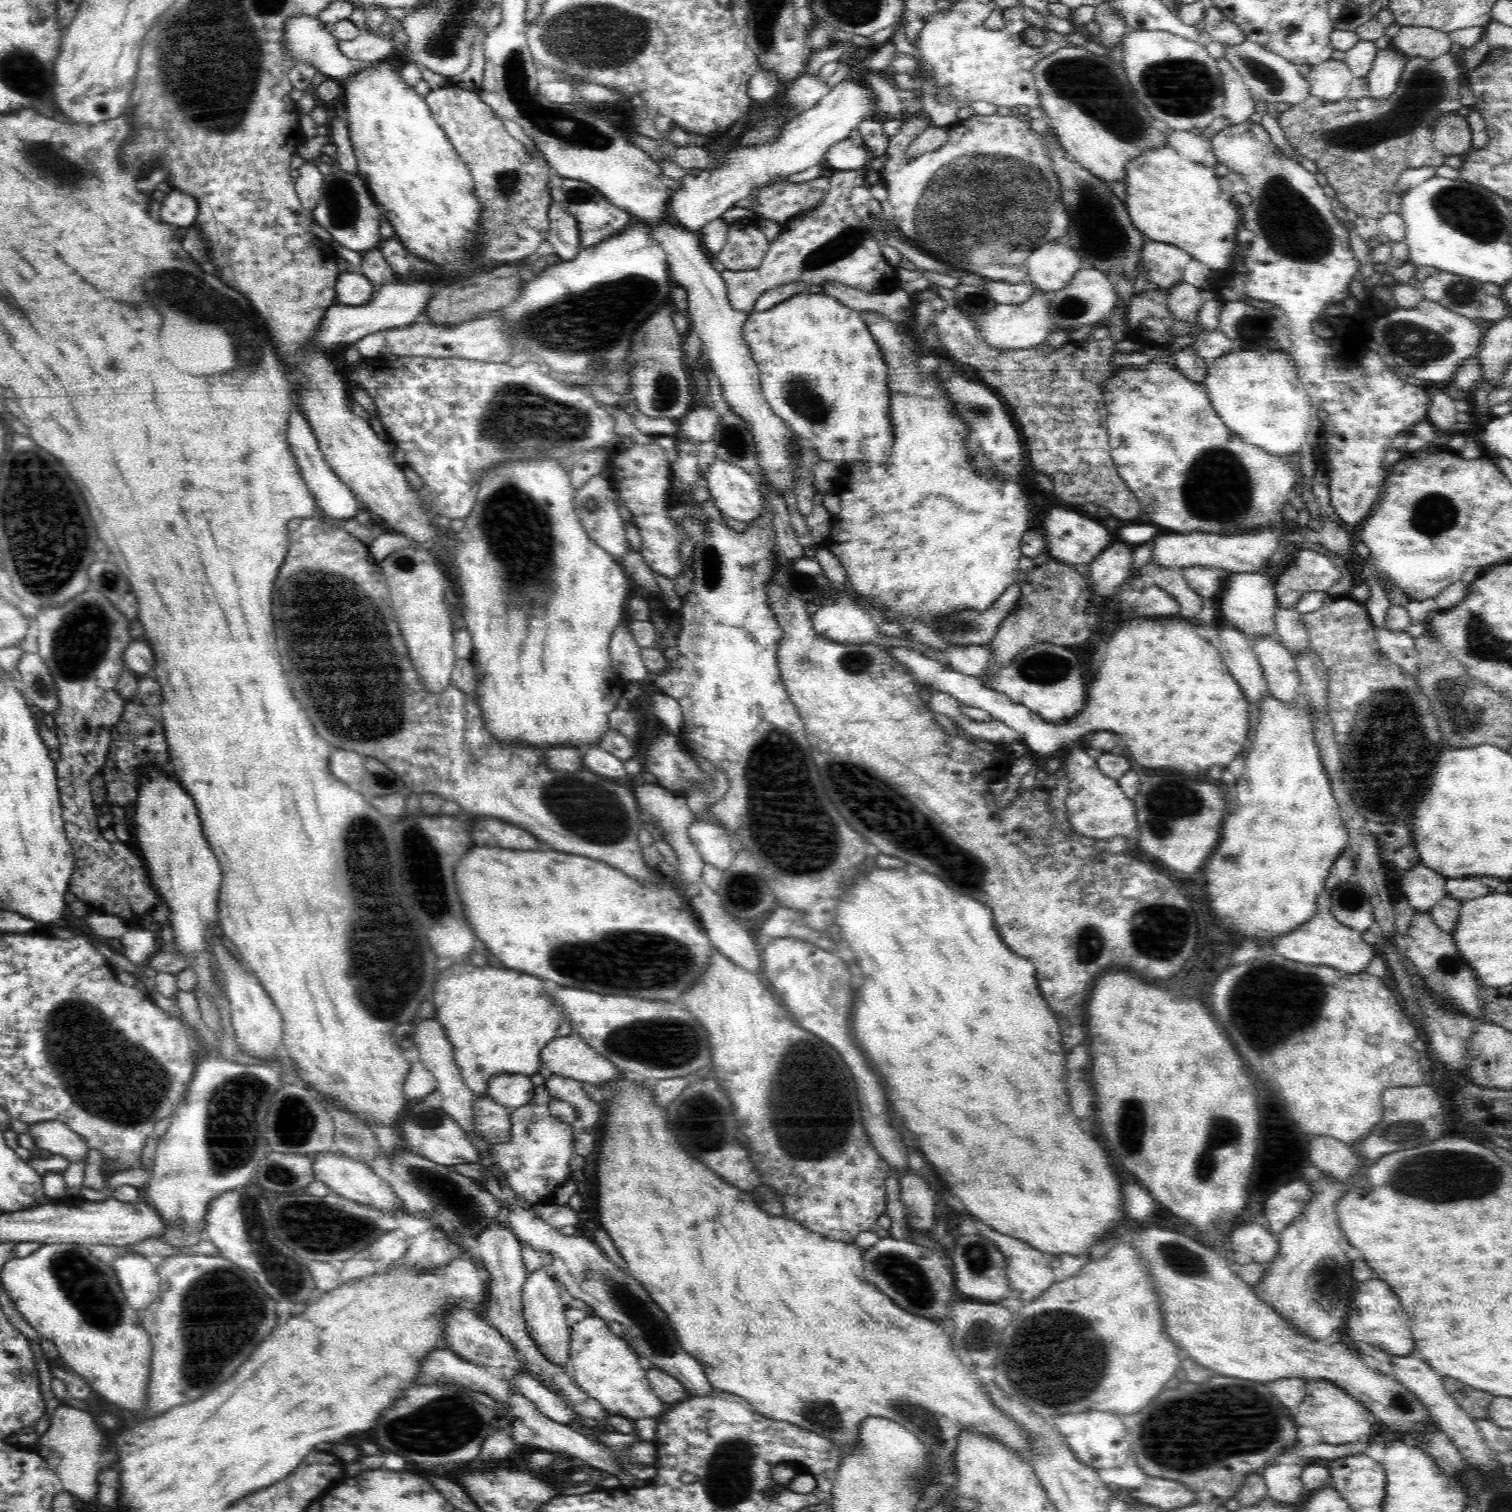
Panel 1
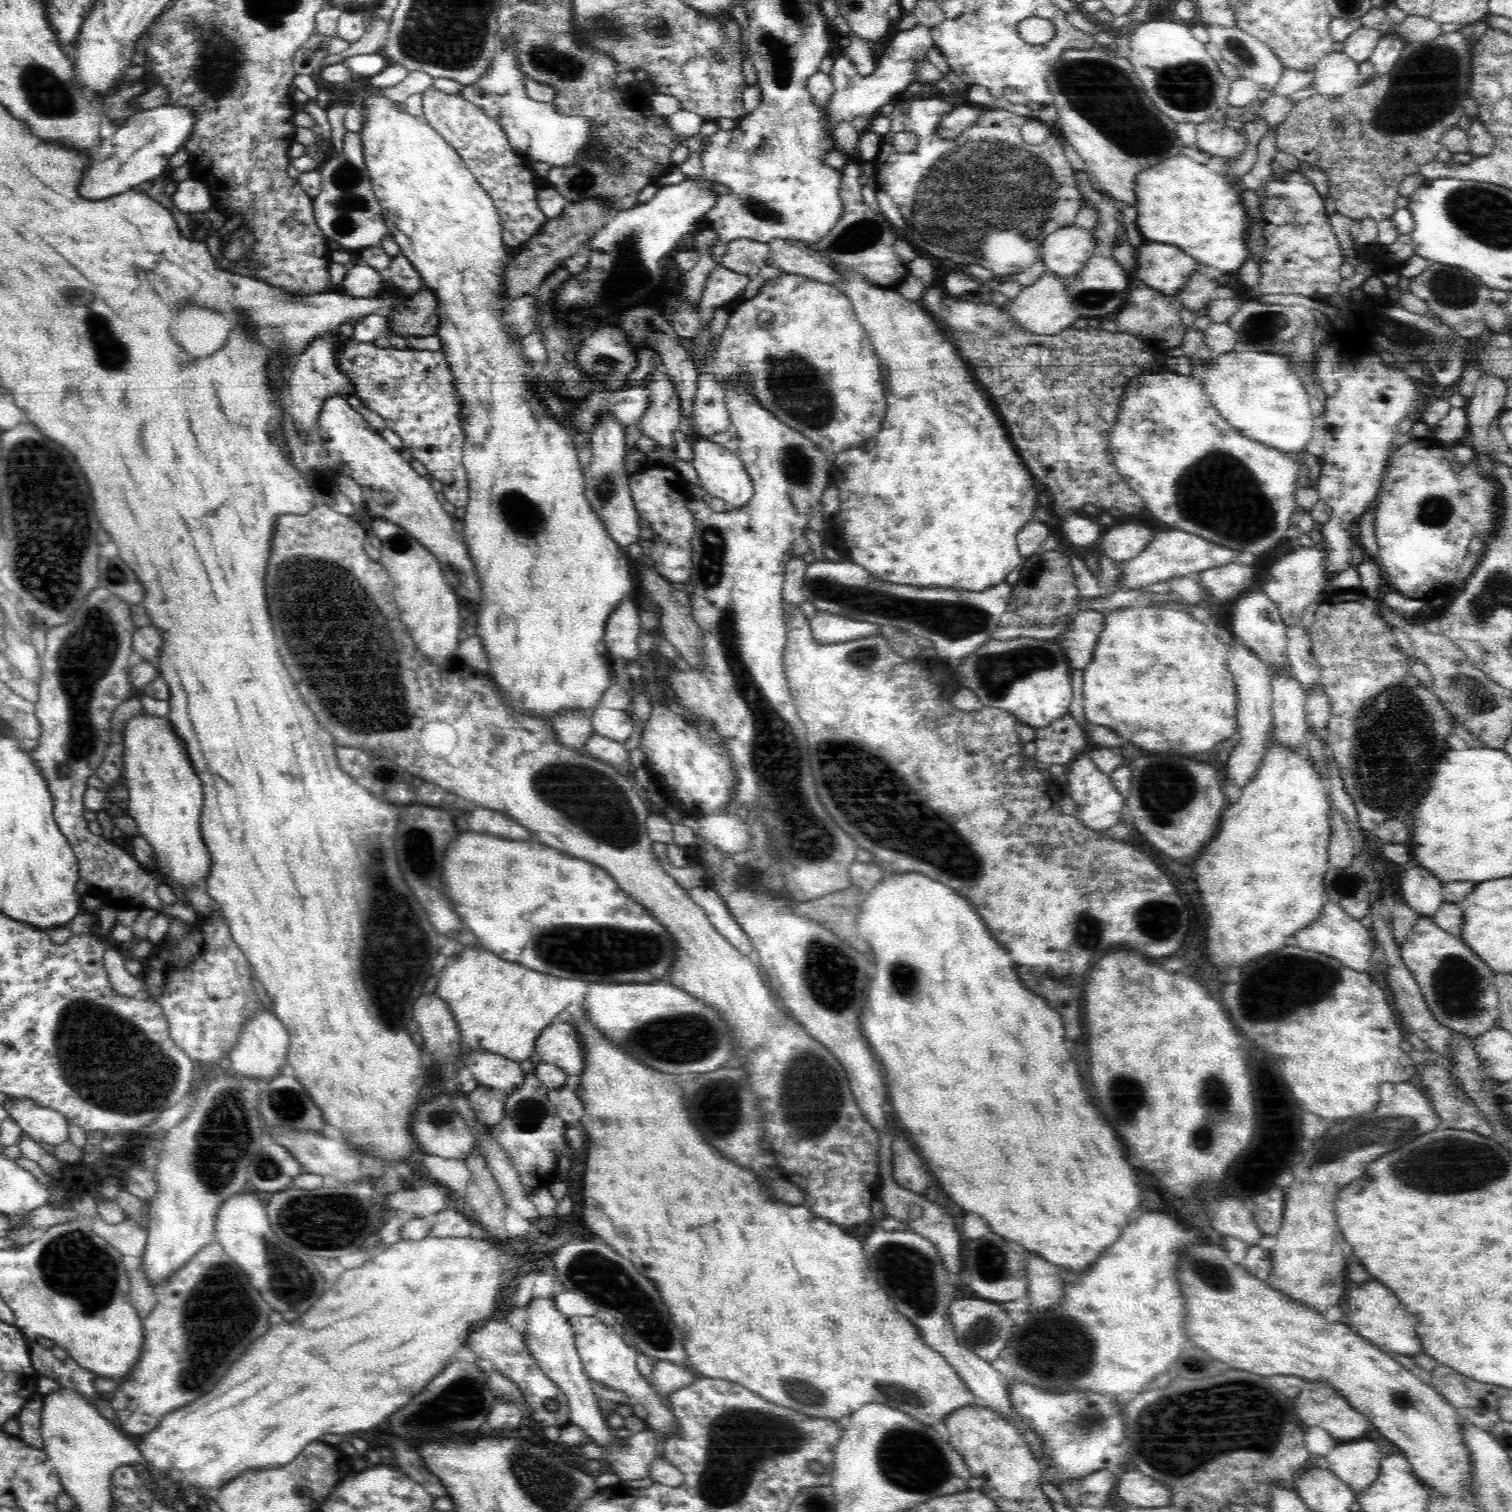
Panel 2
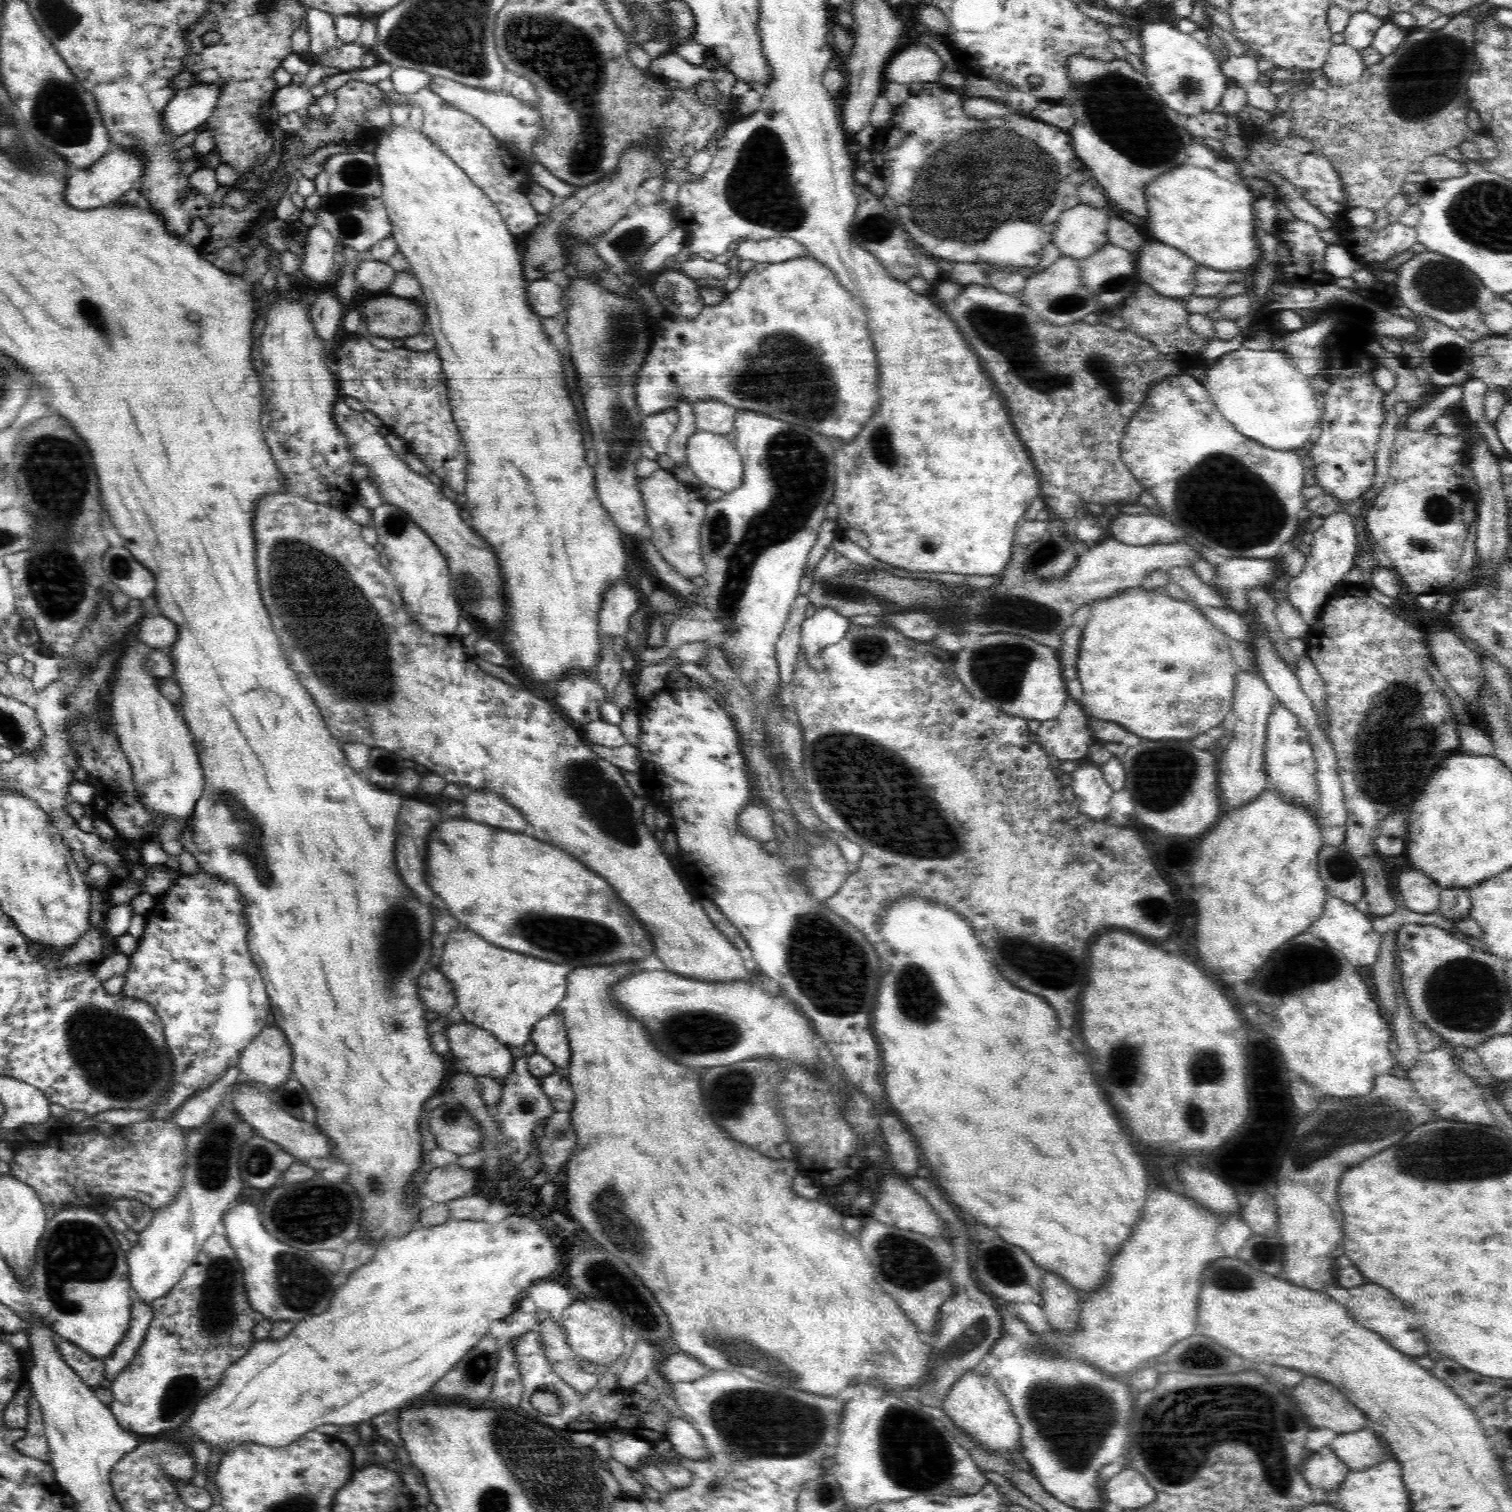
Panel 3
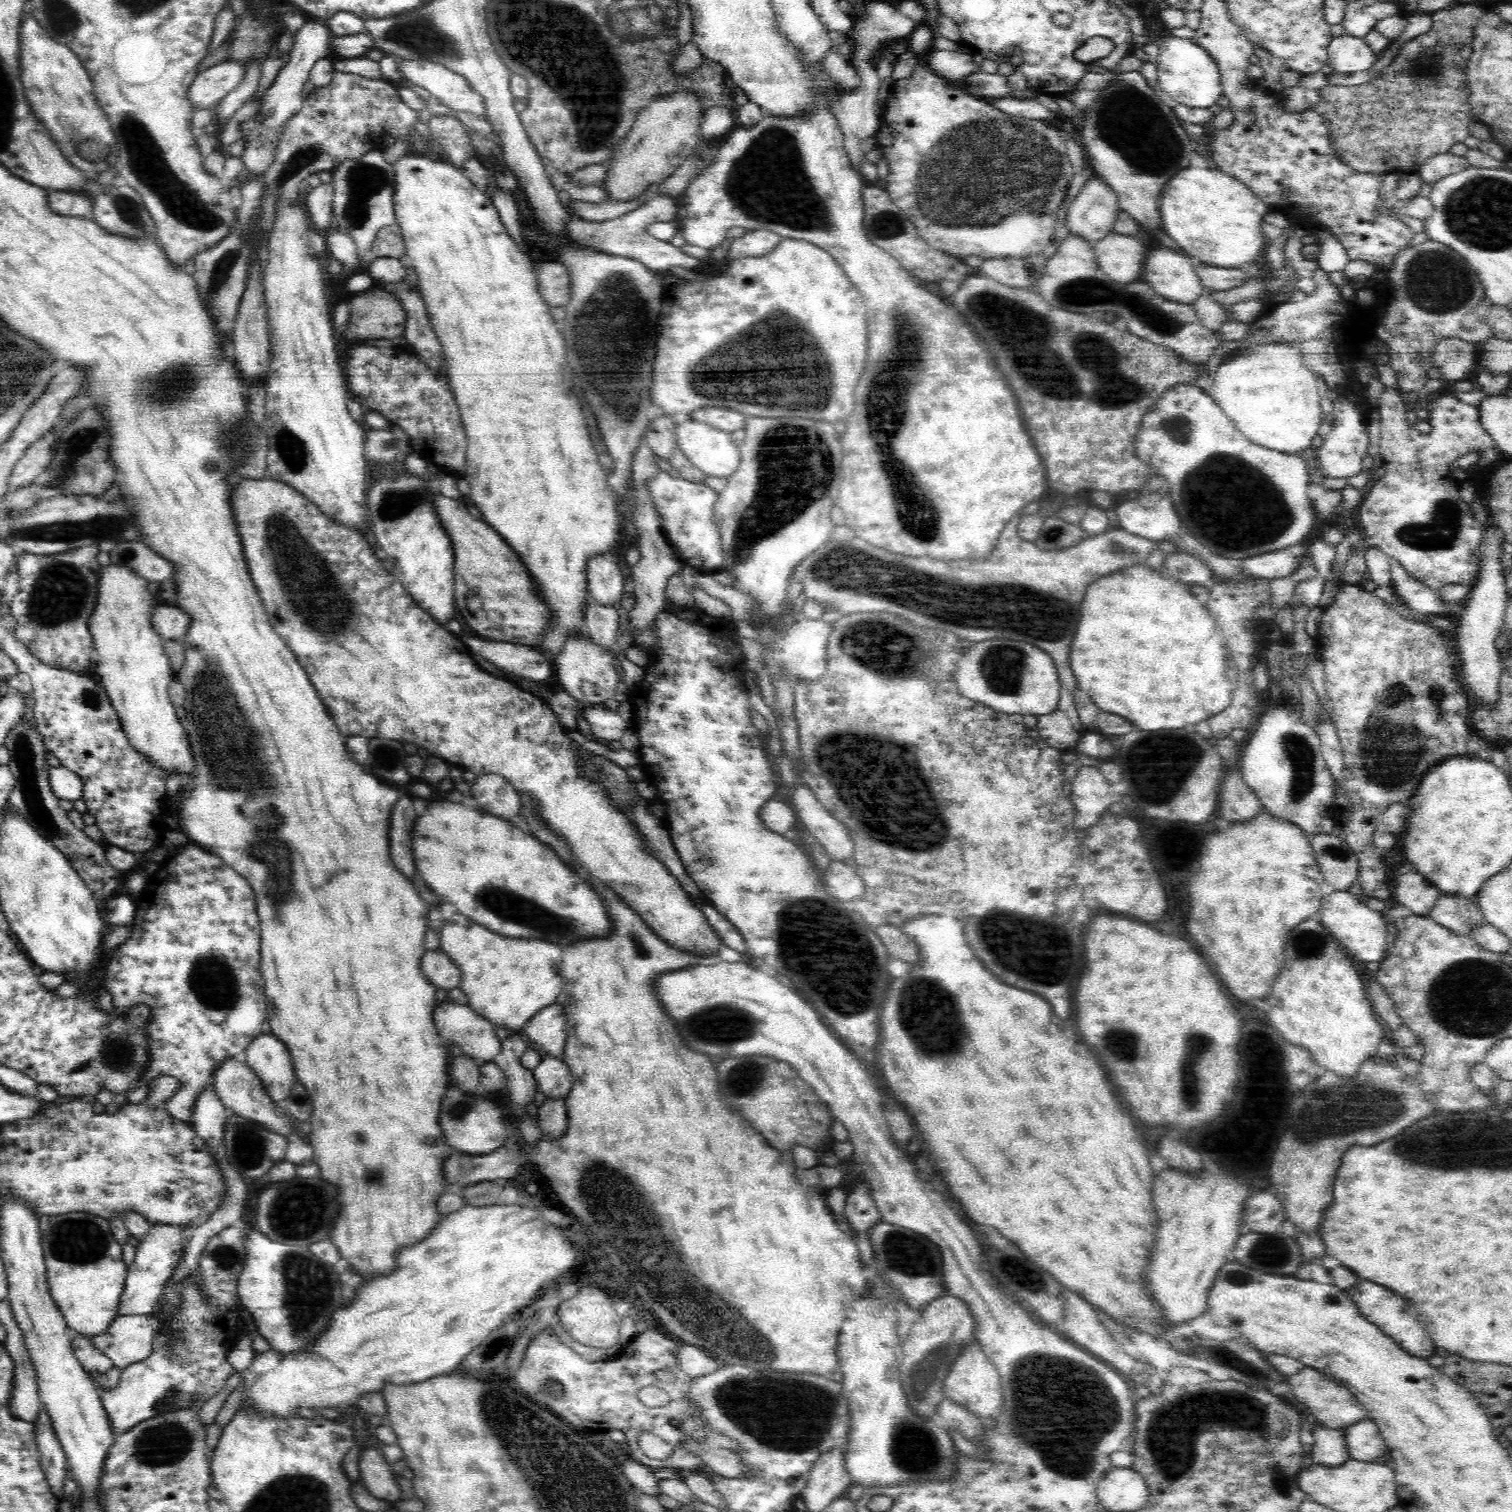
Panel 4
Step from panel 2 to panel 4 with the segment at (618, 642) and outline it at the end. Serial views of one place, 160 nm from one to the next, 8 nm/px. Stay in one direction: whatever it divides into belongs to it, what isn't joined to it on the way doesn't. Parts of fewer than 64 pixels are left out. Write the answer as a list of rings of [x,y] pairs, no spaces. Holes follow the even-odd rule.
[[[604,554],[588,560],[590,599],[600,606],[615,607],[624,596],[625,578],[612,557]]]

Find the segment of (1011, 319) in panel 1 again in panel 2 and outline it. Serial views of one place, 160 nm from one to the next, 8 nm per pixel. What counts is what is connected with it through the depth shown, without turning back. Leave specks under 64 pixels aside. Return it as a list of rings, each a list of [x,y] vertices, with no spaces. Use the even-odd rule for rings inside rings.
[[[1045,273],[1032,285],[1025,286],[1012,302],[1002,306],[1010,315],[1010,319],[1030,335],[1052,335],[1070,328],[1077,320],[1078,313],[1074,311],[1072,299],[1068,297],[1064,276]]]

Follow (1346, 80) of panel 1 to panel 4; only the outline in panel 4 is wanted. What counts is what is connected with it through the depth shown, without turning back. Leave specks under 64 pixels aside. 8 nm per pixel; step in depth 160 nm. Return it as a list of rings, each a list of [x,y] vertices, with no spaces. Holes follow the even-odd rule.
[[[1344,34],[1333,37],[1327,48],[1328,66],[1336,73],[1350,75],[1372,68],[1378,60],[1378,54],[1366,44],[1363,38]]]

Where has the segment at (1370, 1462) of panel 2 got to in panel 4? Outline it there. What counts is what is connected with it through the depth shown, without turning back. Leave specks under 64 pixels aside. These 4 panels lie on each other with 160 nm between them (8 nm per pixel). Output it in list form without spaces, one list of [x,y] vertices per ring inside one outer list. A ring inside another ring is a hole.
[[[1362,1420],[1346,1428],[1345,1441],[1350,1459],[1374,1462],[1380,1454],[1384,1454],[1386,1450],[1389,1452],[1376,1424],[1370,1420]]]

